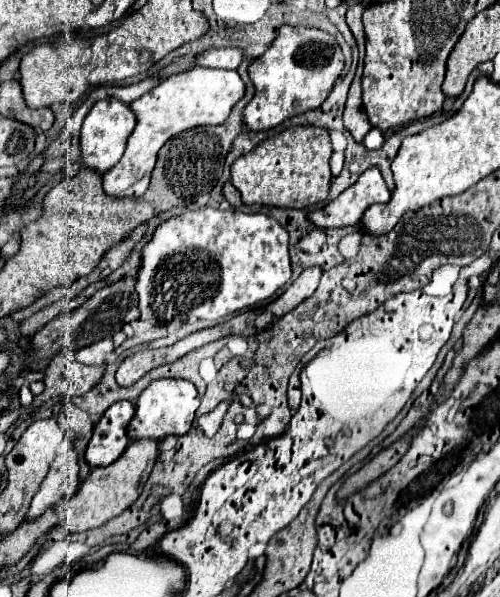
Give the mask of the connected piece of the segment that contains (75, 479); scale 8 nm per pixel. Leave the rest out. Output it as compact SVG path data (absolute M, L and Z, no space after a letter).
M67 432L58 445L48 476L44 478L40 490L32 498L26 520L38 518L46 508L58 504L58 500L68 498L80 484L78 454L74 448L74 438Z

